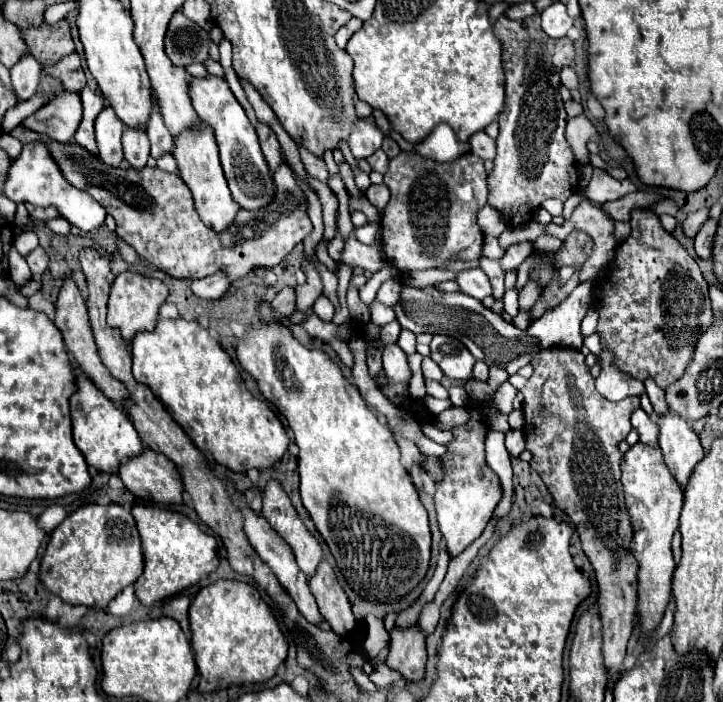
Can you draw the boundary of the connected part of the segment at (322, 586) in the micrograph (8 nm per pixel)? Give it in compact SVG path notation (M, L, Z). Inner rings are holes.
M325 559L321 561L317 573L309 579L309 587L313 597L317 599L323 619L331 625L331 631L335 631L339 637L345 637L347 633L351 633L355 627L351 605L347 601L345 591L337 583L337 577L331 565Z

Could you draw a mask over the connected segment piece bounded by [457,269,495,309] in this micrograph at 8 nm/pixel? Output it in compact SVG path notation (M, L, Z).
M469 269L469 271L461 271L457 275L457 283L461 287L463 293L475 297L475 299L482 300L485 307L491 308L495 300L491 295L491 283L489 277L485 275L483 269Z

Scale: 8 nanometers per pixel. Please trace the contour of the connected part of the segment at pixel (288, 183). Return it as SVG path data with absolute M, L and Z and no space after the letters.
M53 141L49 143L49 149L65 179L77 189L87 191L115 219L117 235L129 243L141 259L177 279L203 279L217 271L227 273L229 281L243 279L255 267L279 265L293 245L301 243L313 229L303 209L307 195L297 185L289 165L279 167L277 175L273 175L275 199L271 201L271 207L259 211L241 209L227 231L215 233L199 219L193 195L179 175L165 173L159 167L145 167L143 171L107 167L99 157L77 143Z

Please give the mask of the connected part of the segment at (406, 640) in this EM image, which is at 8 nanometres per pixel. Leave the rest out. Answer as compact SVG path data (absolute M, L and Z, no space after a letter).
M415 627L391 629L391 651L387 657L387 667L401 673L405 681L421 683L425 679L425 635Z

